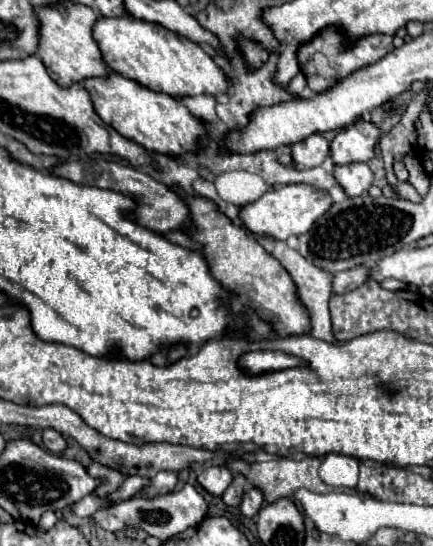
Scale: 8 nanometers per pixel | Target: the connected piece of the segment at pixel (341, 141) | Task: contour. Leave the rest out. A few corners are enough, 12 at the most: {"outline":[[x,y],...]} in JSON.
{"outline":[[356,120],[330,144],[334,166],[368,162],[380,130]]}

